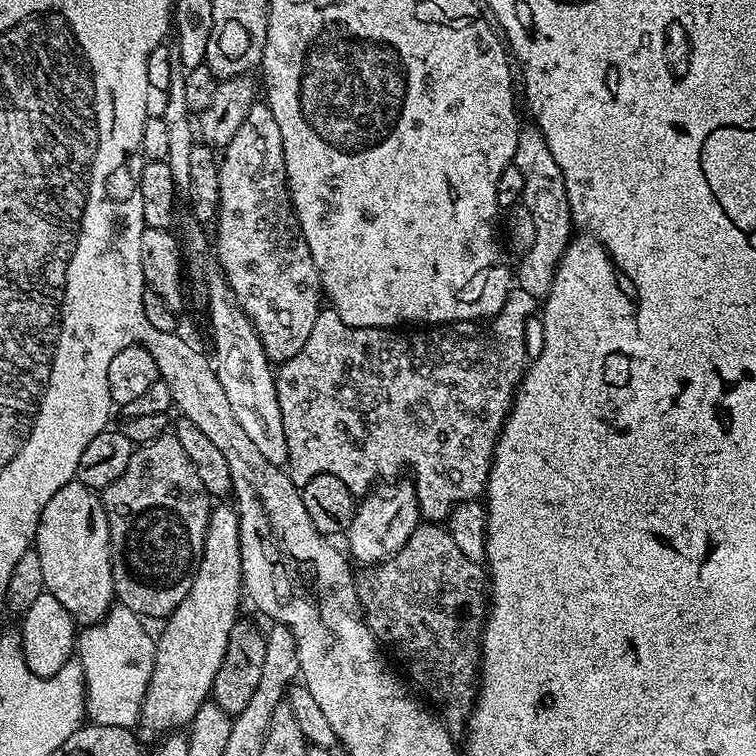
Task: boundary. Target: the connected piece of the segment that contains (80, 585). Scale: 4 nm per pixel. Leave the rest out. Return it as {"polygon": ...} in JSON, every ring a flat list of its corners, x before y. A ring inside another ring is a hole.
{"polygon":[[74,479,46,506,40,515,34,551,42,562,44,587,66,610,77,625,97,624,112,609,116,591,112,577,112,543,104,501,93,489]]}

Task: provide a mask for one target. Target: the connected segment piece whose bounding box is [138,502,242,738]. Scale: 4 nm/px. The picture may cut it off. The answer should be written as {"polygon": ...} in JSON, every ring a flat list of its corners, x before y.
{"polygon":[[220,502,208,513,208,529,206,542,202,550,200,565,194,578,194,586,190,586,190,594,178,602,178,606,163,621,164,633,156,640,156,661,154,674,150,678,150,686,146,690,144,705,140,711,138,732,141,737,159,737,161,734,180,730,191,725,194,714,198,714,198,706,212,694,212,683,224,661,224,655,230,642,230,630,234,630,240,612,240,596,242,600,242,554,240,553,240,518,231,503]]}

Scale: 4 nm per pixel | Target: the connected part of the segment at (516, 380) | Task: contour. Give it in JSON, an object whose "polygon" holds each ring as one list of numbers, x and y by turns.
{"polygon":[[513,287,509,292,506,302,502,306,502,310,494,317,491,317,487,322,477,322,475,320,454,320,451,324,437,324,435,326,425,327,423,330,393,330,390,328,355,328,354,326,346,326,346,322,342,322,342,318,330,306,321,307,317,320,314,321,314,330,310,330,310,338,306,338,306,346,302,346,302,350,298,350,298,354,294,354,294,358,283,361,275,369,274,375,276,378,276,393,278,394,278,406,282,410,282,426,286,434,286,446,288,447,288,462,287,467,290,469,292,481,296,487,302,489,306,486,306,482,310,482,310,478,314,478,318,474,334,474,334,478,342,478,342,482,346,482,346,486,351,490,353,497,363,498,373,491,375,482,379,476,392,476,388,478,396,478,400,471,403,470,404,464,409,464,412,467,411,479,416,485,416,501,420,507,420,515,428,522,444,522,447,521,448,515,454,510,454,506,458,506,467,500,480,500,485,495,488,486,488,475,492,469,492,455,496,449,496,443,500,437,500,431,504,429,504,423,508,417,508,411,512,409,512,401,515,397,517,388,520,387,520,382,524,378,525,371,530,363,530,352,528,356,528,316,538,312,537,297,526,294,526,290,520,287]]}

